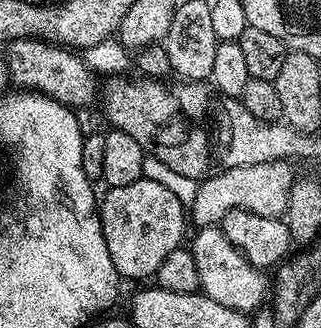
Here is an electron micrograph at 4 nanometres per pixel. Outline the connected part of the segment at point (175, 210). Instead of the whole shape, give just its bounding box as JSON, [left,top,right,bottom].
[98,179,186,279]

